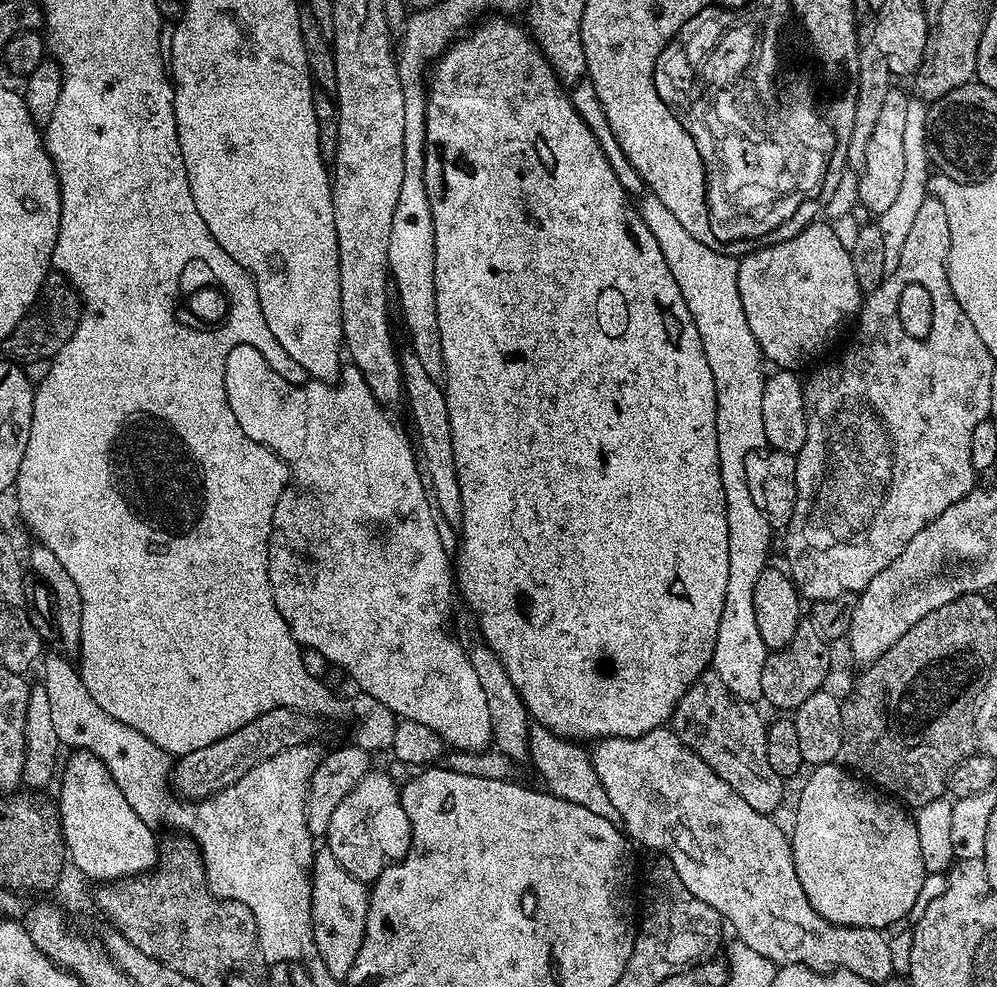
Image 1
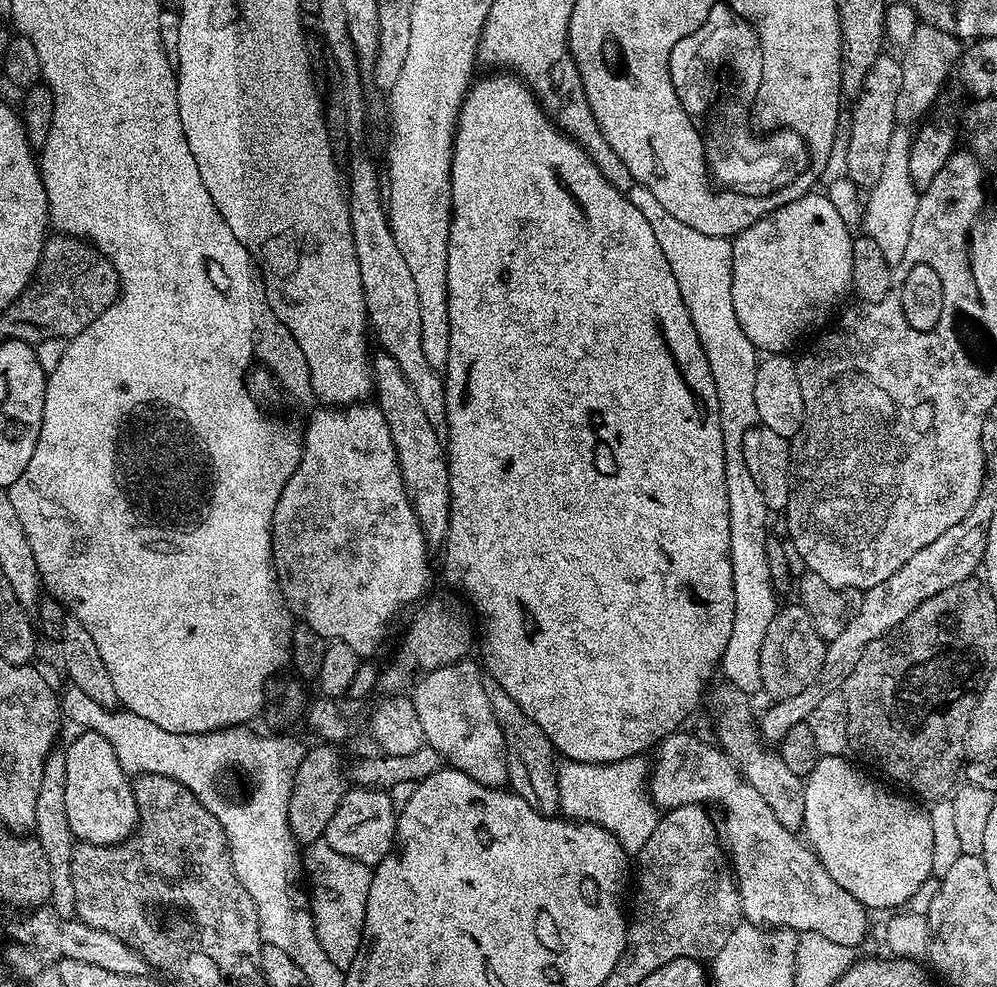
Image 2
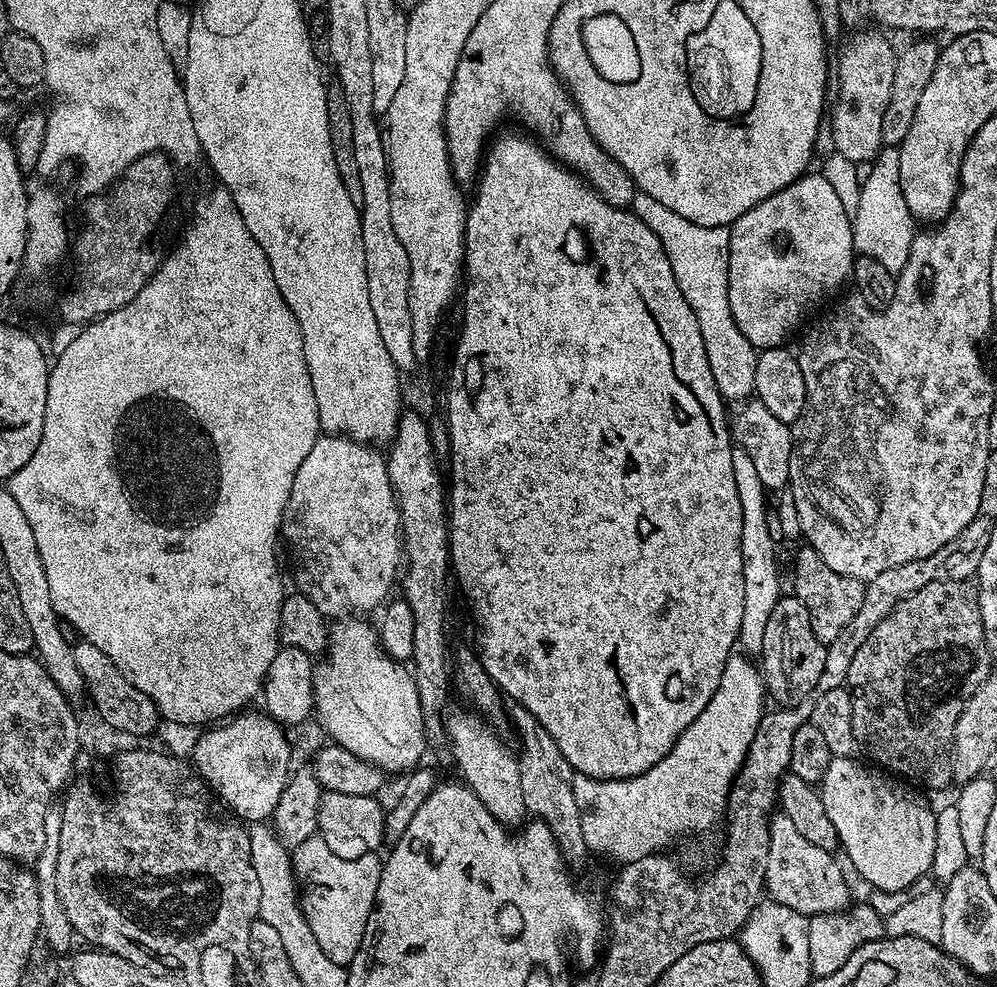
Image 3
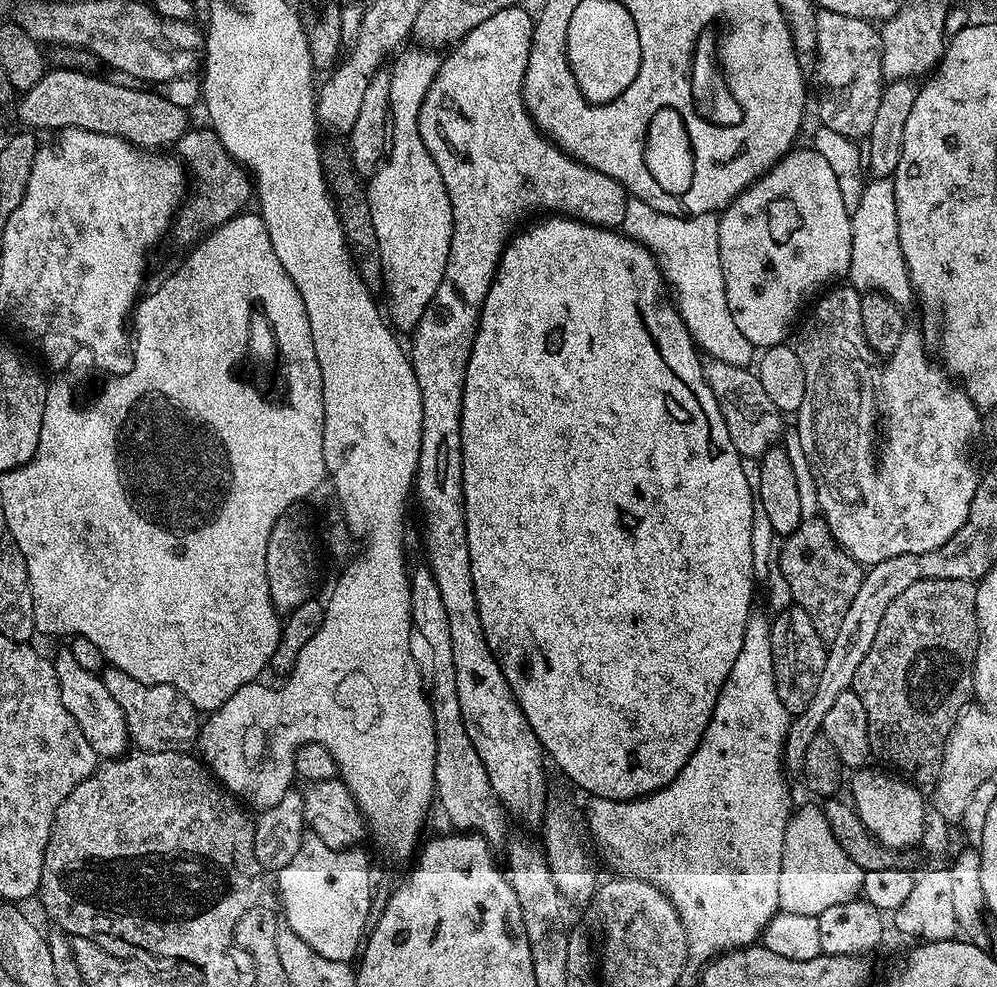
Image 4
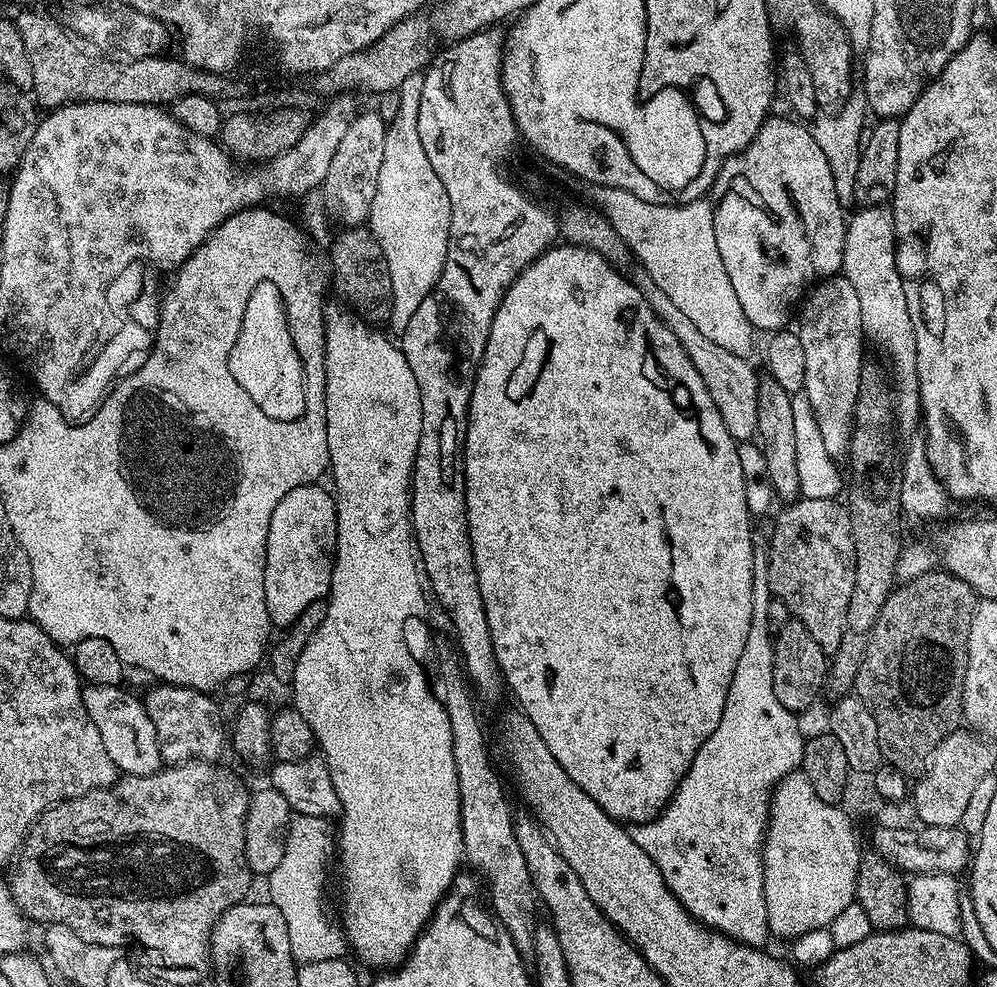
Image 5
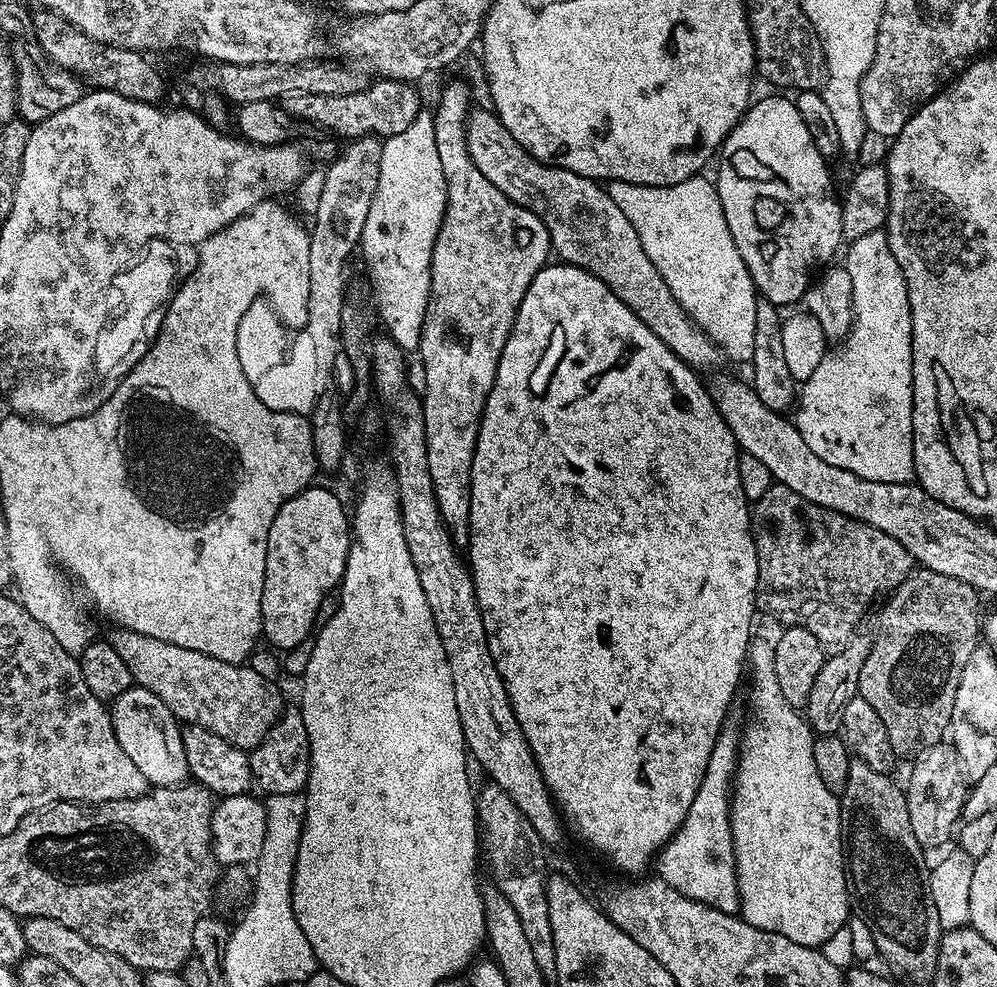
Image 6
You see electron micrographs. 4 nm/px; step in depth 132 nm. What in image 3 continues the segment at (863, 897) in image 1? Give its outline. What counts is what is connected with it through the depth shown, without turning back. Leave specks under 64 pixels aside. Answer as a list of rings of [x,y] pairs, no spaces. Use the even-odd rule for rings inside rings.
[[[833,756],[830,766],[826,766],[826,774],[818,785],[818,791],[822,806],[826,806],[826,814],[836,831],[839,847],[842,852],[844,848],[849,862],[856,867],[857,874],[880,892],[900,892],[931,873],[936,812],[926,801],[899,788],[895,779],[868,768],[863,768],[852,756]]]

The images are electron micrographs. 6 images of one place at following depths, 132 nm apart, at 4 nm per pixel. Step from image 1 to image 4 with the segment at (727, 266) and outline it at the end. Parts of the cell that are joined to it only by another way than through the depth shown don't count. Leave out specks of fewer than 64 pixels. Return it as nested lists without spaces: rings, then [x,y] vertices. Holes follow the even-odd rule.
[[[632,198],[626,206],[622,231],[648,249],[656,259],[667,287],[674,293],[676,309],[684,319],[697,349],[705,357],[735,364],[738,360],[736,352],[749,351],[750,345],[746,334],[738,330],[726,302],[726,286],[718,250],[719,225],[719,219],[710,212],[700,216],[671,216]]]

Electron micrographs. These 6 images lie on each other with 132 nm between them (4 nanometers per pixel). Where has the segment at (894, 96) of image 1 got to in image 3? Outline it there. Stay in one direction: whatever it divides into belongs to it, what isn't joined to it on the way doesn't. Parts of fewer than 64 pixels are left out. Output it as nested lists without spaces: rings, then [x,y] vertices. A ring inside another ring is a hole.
[[[864,32],[859,38],[856,38],[849,42],[844,49],[840,52],[840,65],[835,65],[834,72],[840,75],[840,85],[836,88],[836,109],[831,109],[830,120],[832,116],[832,121],[830,121],[830,127],[832,133],[834,134],[834,146],[836,147],[837,153],[842,157],[845,156],[848,160],[853,160],[854,163],[860,164],[865,160],[865,162],[871,162],[880,155],[880,149],[884,144],[884,139],[882,138],[882,118],[886,115],[886,106],[890,102],[890,90],[894,87],[894,70],[896,69],[896,58],[898,52],[897,49],[892,49],[892,44],[884,36],[879,36],[876,32]]]

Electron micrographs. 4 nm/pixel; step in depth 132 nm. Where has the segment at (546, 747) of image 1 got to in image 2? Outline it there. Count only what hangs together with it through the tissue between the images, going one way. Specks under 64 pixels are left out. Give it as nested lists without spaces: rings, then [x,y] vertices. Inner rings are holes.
[[[643,755],[632,756],[613,764],[587,764],[561,759],[559,761],[558,796],[559,811],[565,817],[586,824],[602,826],[629,854],[639,854],[646,846],[646,838],[654,834],[658,809],[646,788],[650,768]]]

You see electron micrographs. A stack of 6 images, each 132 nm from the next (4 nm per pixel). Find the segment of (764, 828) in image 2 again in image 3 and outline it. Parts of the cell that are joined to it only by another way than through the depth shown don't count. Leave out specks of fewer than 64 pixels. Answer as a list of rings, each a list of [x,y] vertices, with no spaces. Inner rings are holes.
[[[782,814],[771,817],[769,836],[764,886],[775,903],[790,906],[790,910],[798,910],[809,918],[842,913],[849,907],[848,884],[844,881],[843,870],[836,865],[837,857],[833,853],[822,850],[822,846],[814,846],[814,842],[806,842],[806,838],[794,830],[794,822]]]

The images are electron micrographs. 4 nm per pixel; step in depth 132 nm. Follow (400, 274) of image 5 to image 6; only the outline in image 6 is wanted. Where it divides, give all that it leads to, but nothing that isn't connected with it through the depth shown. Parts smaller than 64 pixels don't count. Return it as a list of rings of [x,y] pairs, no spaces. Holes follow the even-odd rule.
[[[421,110],[418,118],[414,118],[414,122],[410,122],[402,134],[394,134],[383,141],[378,190],[374,190],[374,202],[370,202],[370,214],[366,214],[366,226],[362,226],[359,246],[368,263],[368,276],[372,279],[371,295],[379,323],[388,331],[385,332],[387,339],[396,343],[406,354],[415,353],[420,346],[422,322],[426,318],[430,298],[432,251],[446,210],[446,174],[442,174],[442,162],[438,159],[432,118],[431,111]]]

